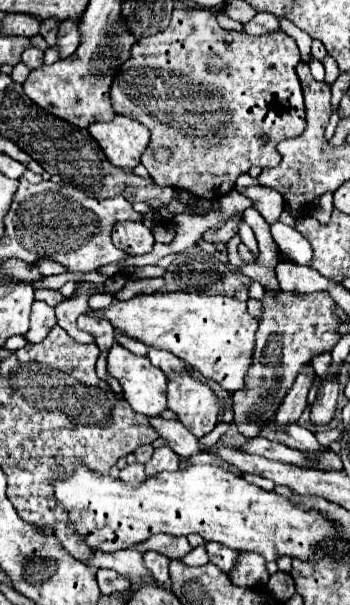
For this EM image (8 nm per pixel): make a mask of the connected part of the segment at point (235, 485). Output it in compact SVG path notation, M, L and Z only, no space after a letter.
M77 460L73 464L73 472L53 484L57 502L67 510L69 524L75 524L79 536L85 538L91 550L99 552L117 552L125 548L133 548L153 534L165 532L171 536L189 536L201 534L205 540L221 542L239 552L257 552L265 560L275 560L283 554L291 558L311 560L321 552L323 546L333 544L333 526L321 512L301 510L293 506L289 498L281 498L275 492L265 492L255 484L249 484L243 476L223 470L219 466L191 466L187 470L177 472L159 472L137 486L125 486L119 478L109 474L97 474L87 466L85 460Z

